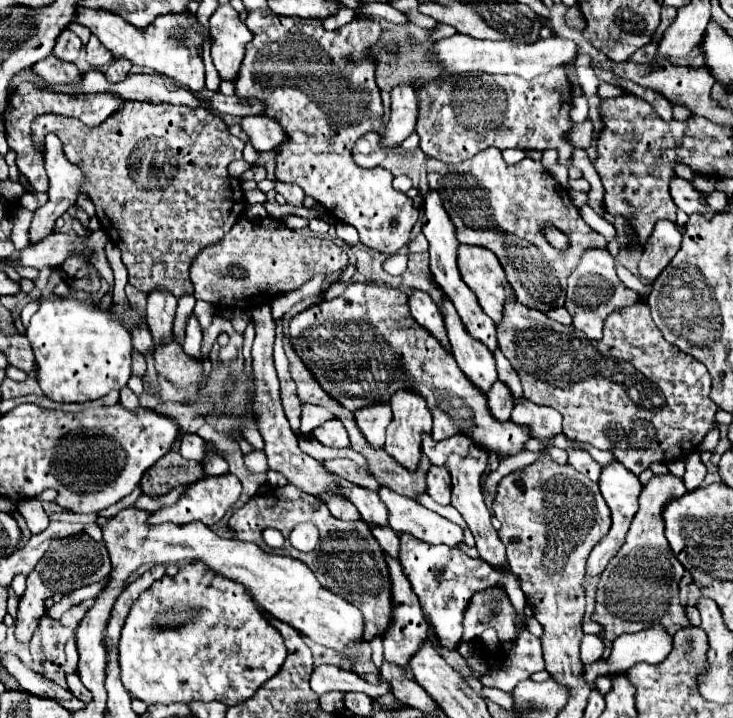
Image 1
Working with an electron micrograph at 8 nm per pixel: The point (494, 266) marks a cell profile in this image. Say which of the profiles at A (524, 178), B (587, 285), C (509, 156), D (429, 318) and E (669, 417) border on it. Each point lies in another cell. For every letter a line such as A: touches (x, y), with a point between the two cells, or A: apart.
A: touches (498, 260)
B: apart
C: apart
D: apart
E: touches (504, 311)

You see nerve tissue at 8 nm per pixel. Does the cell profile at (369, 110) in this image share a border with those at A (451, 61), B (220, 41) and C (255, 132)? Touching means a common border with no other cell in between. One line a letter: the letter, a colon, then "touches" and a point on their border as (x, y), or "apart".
A: apart
B: touches (244, 48)
C: touches (280, 126)

